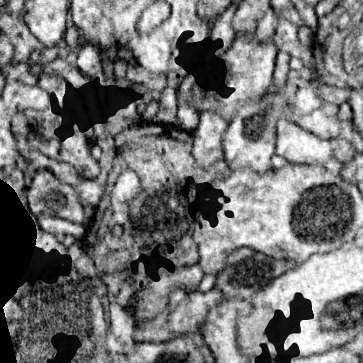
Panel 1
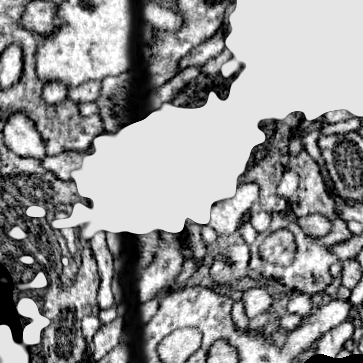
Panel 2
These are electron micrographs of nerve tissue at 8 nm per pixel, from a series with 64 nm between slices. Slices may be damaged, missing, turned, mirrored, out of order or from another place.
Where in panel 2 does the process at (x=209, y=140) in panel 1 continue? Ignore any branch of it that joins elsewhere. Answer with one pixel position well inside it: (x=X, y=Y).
(x=163, y=277)

